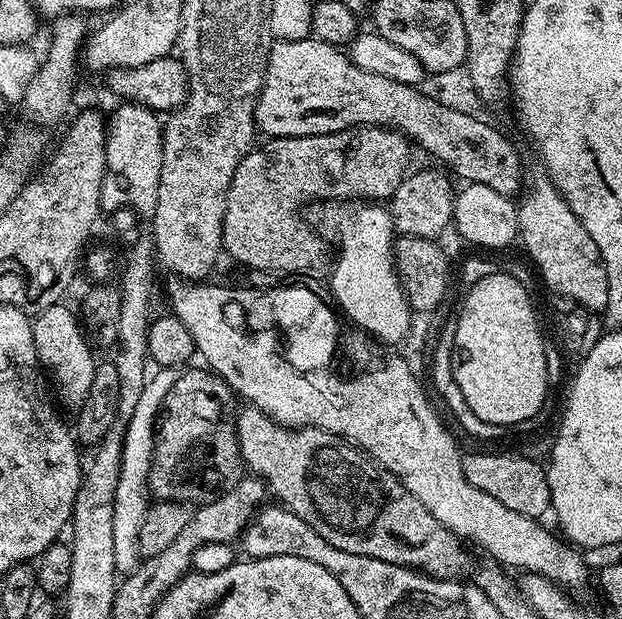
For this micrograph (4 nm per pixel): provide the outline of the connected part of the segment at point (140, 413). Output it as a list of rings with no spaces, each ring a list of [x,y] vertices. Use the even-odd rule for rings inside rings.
[[[166,366],[157,369],[142,388],[138,408],[130,416],[128,431],[124,437],[122,472],[118,480],[118,492],[114,496],[114,564],[117,575],[127,576],[140,565],[140,529],[144,514],[150,505],[148,473],[152,467],[152,453],[156,450],[156,428],[162,414],[162,407],[170,388],[174,388],[177,367]],[[157,373],[157,374],[156,374]]]

